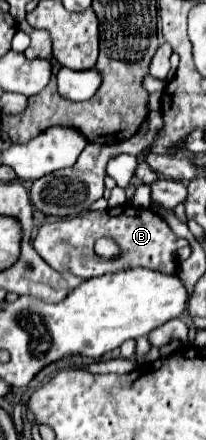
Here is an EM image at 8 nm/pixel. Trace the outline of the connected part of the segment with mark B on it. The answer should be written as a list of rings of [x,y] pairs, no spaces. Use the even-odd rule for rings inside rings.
[[[121,205],[103,211],[89,211],[85,215],[59,219],[53,223],[43,223],[33,239],[35,251],[59,273],[73,273],[81,279],[99,277],[105,273],[115,273],[121,269],[153,269],[159,273],[177,273],[175,251],[189,245],[187,239],[177,237],[169,225],[151,209],[139,209],[133,205]],[[99,237],[111,237],[119,243],[121,255],[113,261],[105,261],[95,255],[93,243]]]

